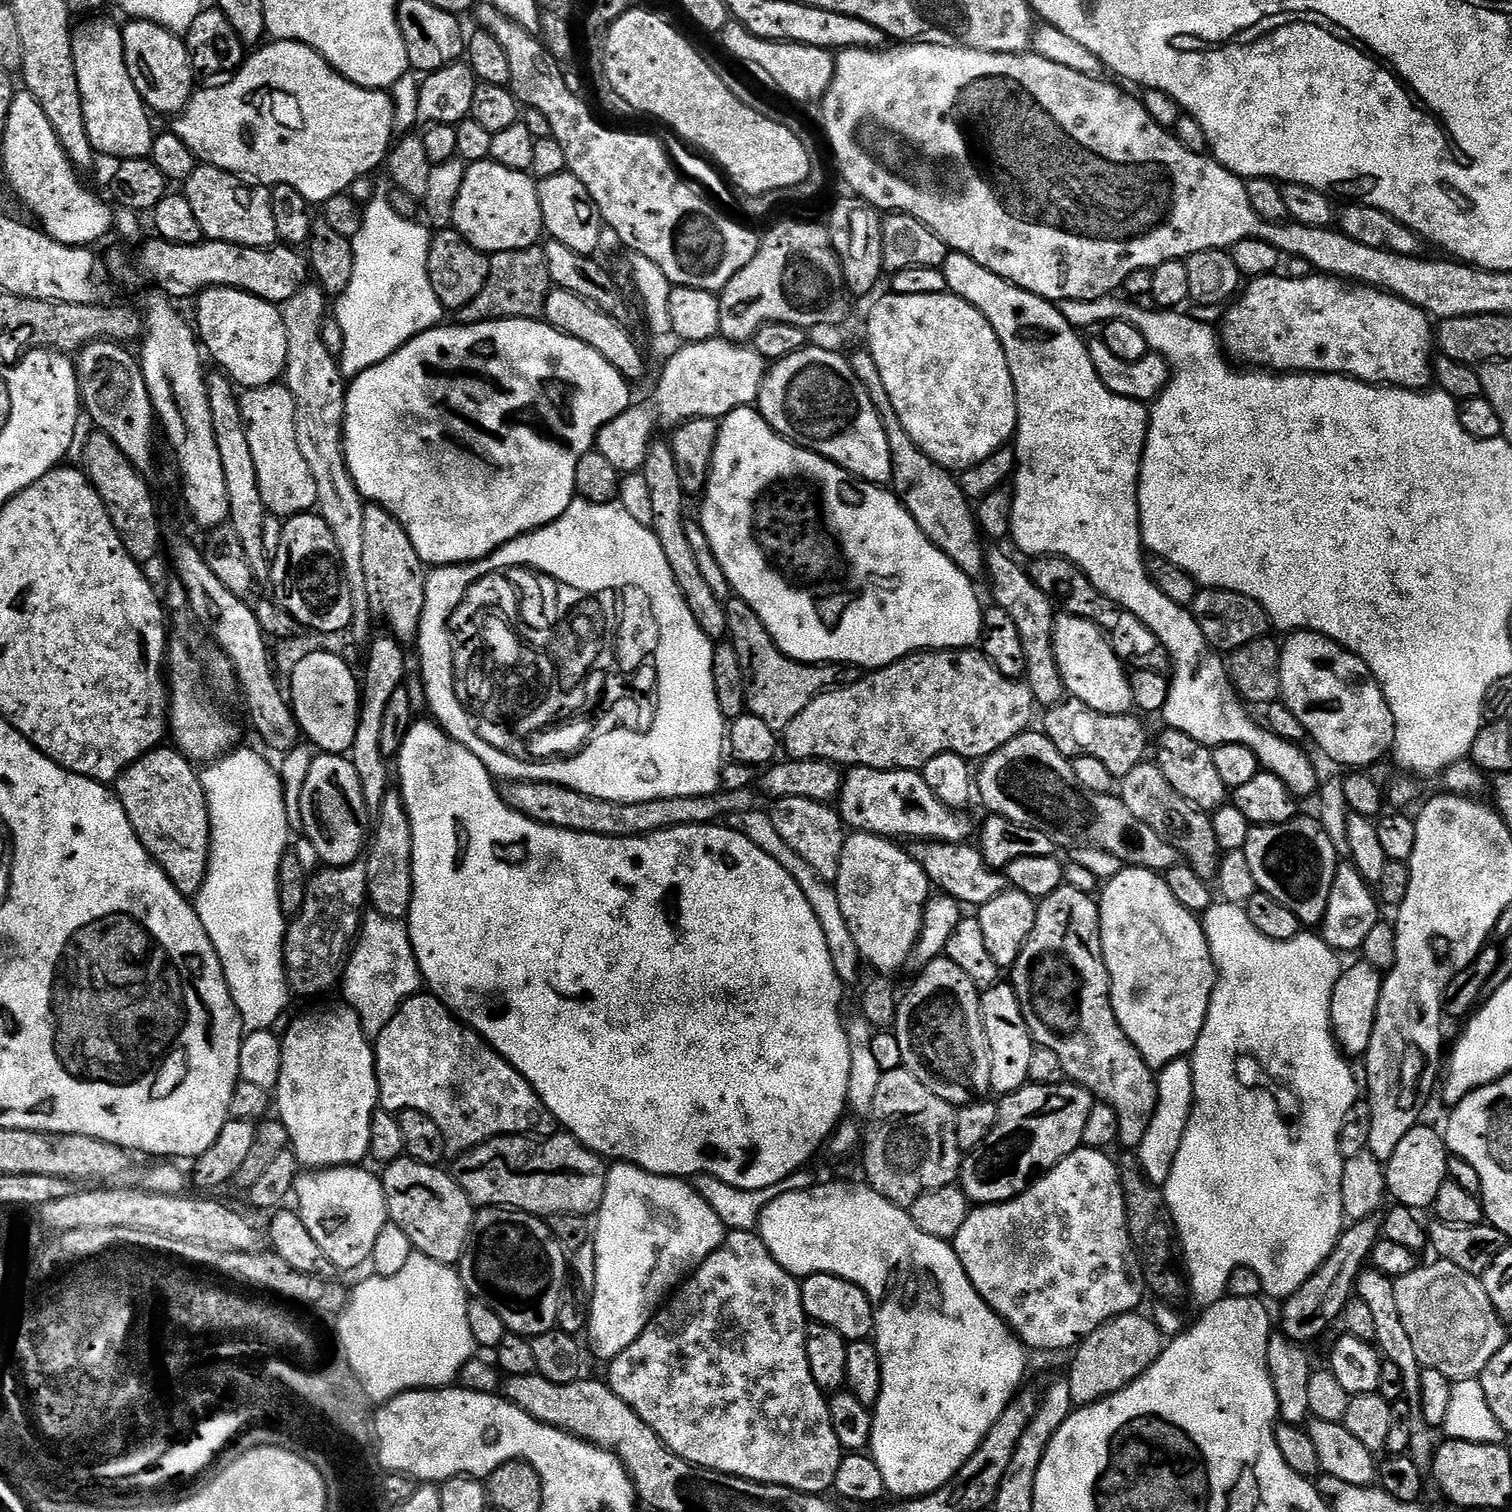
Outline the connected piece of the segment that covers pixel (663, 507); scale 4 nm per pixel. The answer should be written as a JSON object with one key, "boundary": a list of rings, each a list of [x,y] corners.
{"boundary":[[[653,439],[648,445],[646,462],[642,474],[646,478],[646,487],[650,490],[650,503],[652,505],[654,522],[652,533],[658,538],[662,546],[662,554],[666,554],[666,562],[670,562],[670,570],[678,582],[678,590],[682,598],[686,598],[686,606],[690,606],[690,614],[694,614],[694,622],[709,640],[720,642],[729,635],[730,629],[726,622],[726,604],[720,600],[702,579],[698,571],[698,562],[694,559],[694,550],[686,539],[686,517],[684,517],[684,500],[686,494],[682,484],[678,482],[678,465],[674,463],[674,450],[667,439]]]}

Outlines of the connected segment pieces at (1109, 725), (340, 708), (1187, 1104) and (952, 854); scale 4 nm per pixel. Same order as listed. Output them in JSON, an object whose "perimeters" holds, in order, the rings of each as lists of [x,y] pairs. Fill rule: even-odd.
{"perimeters":[[[[1065,698],[1060,704],[1047,709],[1043,713],[1044,735],[1058,746],[1063,756],[1075,758],[1077,756],[1089,756],[1098,758],[1098,762],[1106,765],[1113,778],[1122,778],[1134,770],[1134,766],[1145,763],[1147,754],[1150,752],[1150,736],[1144,729],[1144,724],[1136,714],[1115,716],[1114,714],[1102,714],[1098,710],[1090,710],[1086,702]],[[1137,716],[1137,717],[1136,717]]],[[[308,652],[292,668],[292,713],[301,733],[313,745],[344,744],[350,740],[350,717],[354,712],[352,676],[344,672],[344,660],[332,652]]],[[[1191,1059],[1175,1060],[1159,1069],[1156,1085],[1158,1100],[1154,1116],[1146,1126],[1146,1138],[1142,1138],[1138,1149],[1140,1168],[1146,1178],[1157,1186],[1162,1186],[1170,1178],[1170,1170],[1174,1166],[1174,1158],[1178,1158],[1178,1146],[1182,1146],[1182,1134],[1186,1134],[1186,1122],[1192,1113],[1194,1102],[1194,1065]]],[[[921,840],[911,845],[910,851],[928,876],[931,887],[952,896],[961,906],[979,906],[1006,891],[1005,873],[989,866],[975,843],[951,844],[941,840]]]]}

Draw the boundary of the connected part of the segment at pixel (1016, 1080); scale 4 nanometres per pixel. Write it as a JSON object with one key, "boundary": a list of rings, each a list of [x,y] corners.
{"boundary":[[[997,982],[991,988],[983,989],[980,1008],[982,1025],[989,1039],[992,1092],[1003,1098],[1029,1083],[1030,1054],[1034,1047],[1032,1032],[1026,1026],[1026,1018],[1022,1018],[1022,1006],[1018,1006],[1011,983]]]}

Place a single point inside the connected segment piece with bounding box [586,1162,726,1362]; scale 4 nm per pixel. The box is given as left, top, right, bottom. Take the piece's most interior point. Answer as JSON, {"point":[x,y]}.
{"point":[651,1233]}

